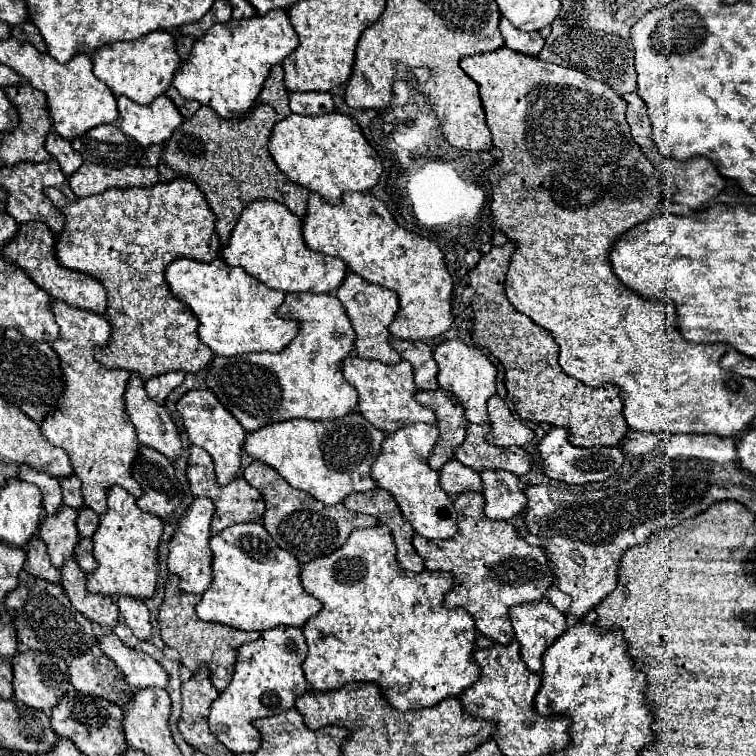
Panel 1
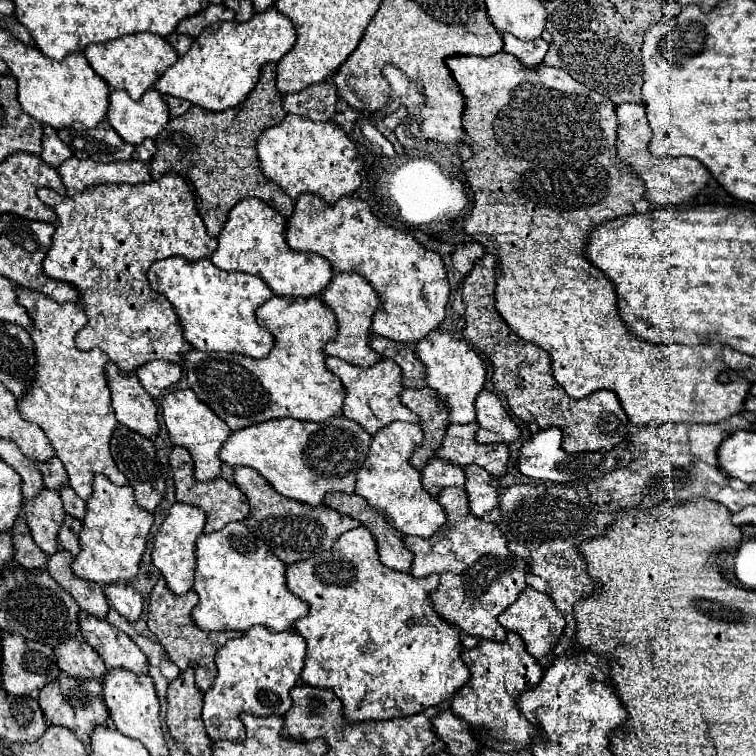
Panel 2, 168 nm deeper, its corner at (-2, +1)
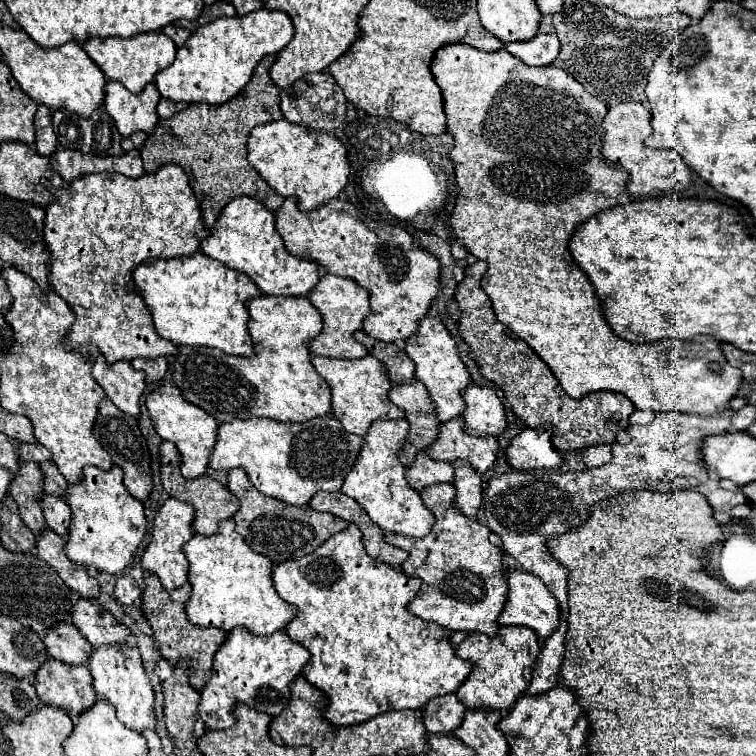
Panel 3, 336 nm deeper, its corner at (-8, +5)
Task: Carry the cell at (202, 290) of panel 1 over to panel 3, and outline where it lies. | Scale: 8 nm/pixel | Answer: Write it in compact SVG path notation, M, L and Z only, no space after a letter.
M201 251L183 259L153 259L133 271L133 285L149 307L157 335L177 345L217 347L227 355L249 357L253 343L247 331L245 301L261 295L247 275L231 271Z

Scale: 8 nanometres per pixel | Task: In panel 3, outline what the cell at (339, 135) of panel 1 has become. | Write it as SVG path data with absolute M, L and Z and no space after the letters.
M285 119L263 123L251 129L247 143L247 161L281 197L297 197L301 211L311 211L343 191L349 179L349 159L345 145L321 131L289 123Z

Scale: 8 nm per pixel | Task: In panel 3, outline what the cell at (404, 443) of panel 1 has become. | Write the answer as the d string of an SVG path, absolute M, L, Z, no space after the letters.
M405 419L373 421L367 435L363 437L363 449L343 481L341 493L355 499L371 521L385 533L401 533L407 537L423 537L431 529L435 517L423 505L419 493L405 481L405 467L397 459L397 451L405 443L409 425Z

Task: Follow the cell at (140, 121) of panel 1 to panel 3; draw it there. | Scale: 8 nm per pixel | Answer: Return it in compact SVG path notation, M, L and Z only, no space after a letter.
M107 81L103 107L113 117L119 133L129 137L135 131L151 133L151 129L155 129L159 121L155 113L159 99L161 95L153 83L145 85L145 89L139 95L133 95L121 83Z

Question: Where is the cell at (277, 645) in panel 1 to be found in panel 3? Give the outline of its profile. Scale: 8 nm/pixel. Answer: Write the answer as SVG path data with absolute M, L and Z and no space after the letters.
M243 627L229 631L225 643L217 649L213 659L211 679L201 689L199 717L207 729L227 729L235 723L233 709L237 703L245 703L251 709L263 711L271 717L279 715L289 701L289 683L301 673L309 661L309 651L291 641L285 631L257 637Z

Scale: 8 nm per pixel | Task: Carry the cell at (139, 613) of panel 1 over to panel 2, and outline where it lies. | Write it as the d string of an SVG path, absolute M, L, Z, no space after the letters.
M105 585L103 593L127 621L139 621L143 613L143 597L131 585Z

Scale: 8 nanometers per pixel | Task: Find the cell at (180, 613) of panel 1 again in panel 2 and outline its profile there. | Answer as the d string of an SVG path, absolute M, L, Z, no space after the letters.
M159 577L155 589L151 591L151 603L149 603L149 629L155 633L159 643L165 647L169 659L183 671L189 667L189 663L195 663L195 683L201 691L207 691L213 687L213 681L217 679L217 665L215 665L215 655L217 651L231 639L241 633L231 633L231 631L203 631L195 625L191 611L197 605L197 593L189 591L185 595L175 595L169 591L165 585L165 579Z

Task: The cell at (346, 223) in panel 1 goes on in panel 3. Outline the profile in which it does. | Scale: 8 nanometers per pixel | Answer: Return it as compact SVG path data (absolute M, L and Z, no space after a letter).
M285 199L273 215L275 229L283 237L287 251L369 289L371 313L363 319L363 331L369 337L393 343L415 333L419 319L425 317L431 301L439 295L439 261L415 247L405 229L369 223L355 205L343 199L331 199L309 213L299 211L295 199Z

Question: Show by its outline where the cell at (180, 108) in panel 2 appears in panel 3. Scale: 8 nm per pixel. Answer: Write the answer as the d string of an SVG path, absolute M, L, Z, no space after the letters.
M161 99L159 105L157 105L157 115L159 115L161 119L167 119L167 117L175 115L177 111L181 111L181 109L185 109L185 107L187 107L185 103L173 103L173 101L169 101L169 99Z

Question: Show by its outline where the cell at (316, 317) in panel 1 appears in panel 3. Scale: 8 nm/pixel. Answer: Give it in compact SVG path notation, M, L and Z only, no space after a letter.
M259 295L245 303L249 311L249 335L255 343L253 357L235 357L227 355L219 349L211 347L185 347L177 345L177 355L171 363L171 377L175 385L181 389L183 397L207 411L219 423L233 421L233 419L249 419L249 417L267 417L277 421L293 421L301 423L313 417L325 417L331 413L331 391L329 385L315 373L311 365L311 353L305 345L311 337L319 335L321 317L319 311L307 301L307 297L273 297L273 295Z

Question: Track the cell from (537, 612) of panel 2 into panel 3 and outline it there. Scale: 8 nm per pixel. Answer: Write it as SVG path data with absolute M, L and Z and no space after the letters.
M507 569L505 577L507 577L507 601L503 613L499 615L499 625L525 625L535 629L541 639L547 639L559 625L559 605L555 597L545 589L539 577L527 571Z

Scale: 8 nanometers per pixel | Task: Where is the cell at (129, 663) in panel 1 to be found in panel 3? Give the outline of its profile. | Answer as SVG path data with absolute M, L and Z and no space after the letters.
M79 597L71 611L75 627L87 637L87 641L93 647L101 645L115 645L115 643L127 643L131 631L119 623L109 611L105 611L99 603L93 599Z

